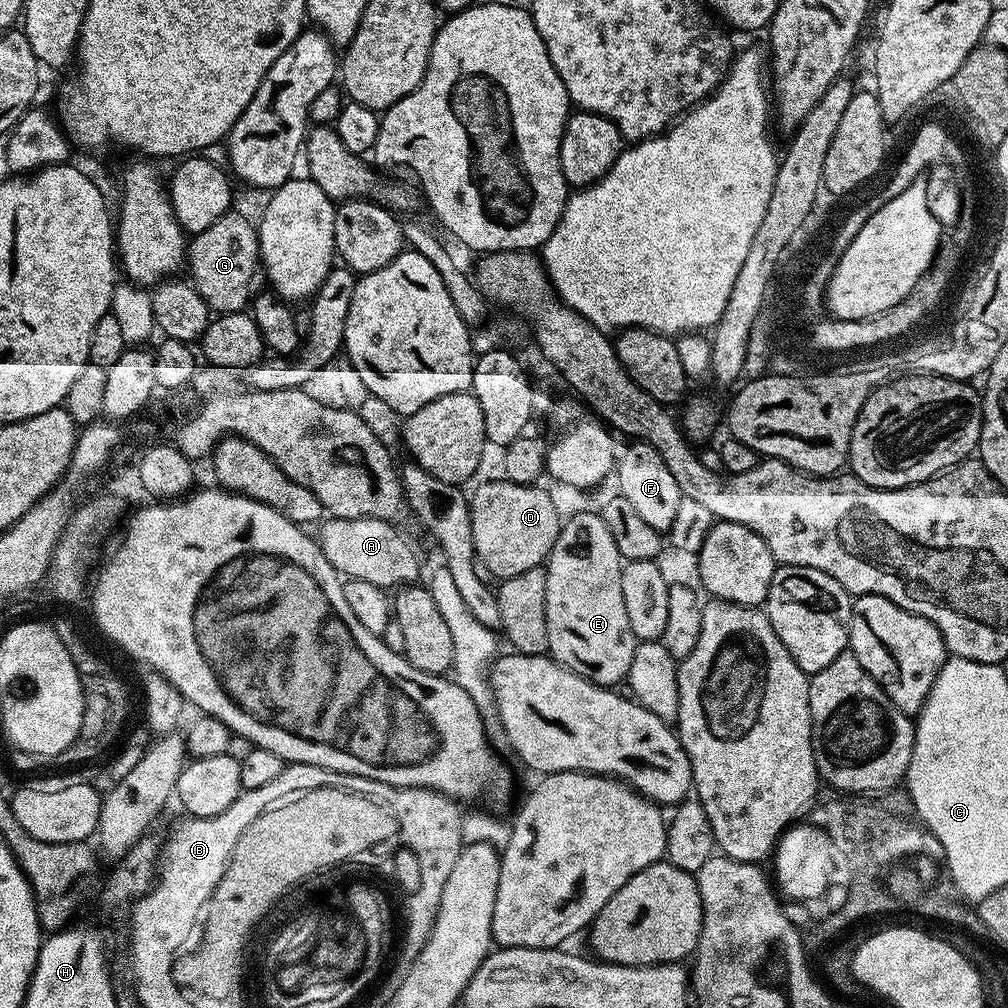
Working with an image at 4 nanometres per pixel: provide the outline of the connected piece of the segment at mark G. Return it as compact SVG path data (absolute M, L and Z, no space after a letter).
M229 210L214 222L214 226L202 232L195 233L186 244L186 272L190 277L190 283L195 292L204 301L205 308L216 314L226 312L243 312L249 307L248 291L252 288L252 279L258 276L258 265L260 264L260 234L258 228L246 222L242 215L235 210Z

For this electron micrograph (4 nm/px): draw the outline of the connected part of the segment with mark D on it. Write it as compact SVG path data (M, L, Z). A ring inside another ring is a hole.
M507 478L488 480L470 492L468 509L470 510L470 530L479 567L489 577L496 576L497 581L514 578L525 570L541 567L552 553L554 542L560 536L562 516L556 513L556 504L540 489L540 486L521 486Z

